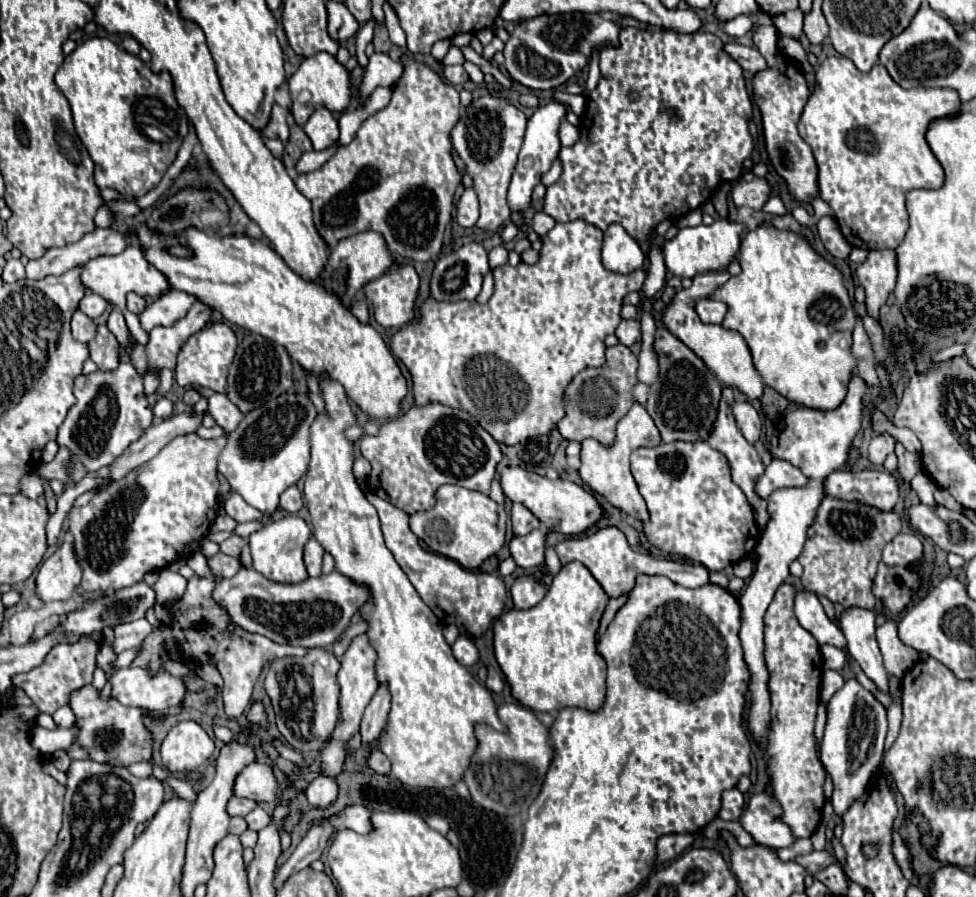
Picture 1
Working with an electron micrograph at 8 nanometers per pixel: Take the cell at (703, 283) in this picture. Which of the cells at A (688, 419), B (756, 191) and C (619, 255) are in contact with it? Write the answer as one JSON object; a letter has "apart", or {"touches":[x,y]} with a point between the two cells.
{"A":{"touches":[694,354]},"B":"apart","C":"apart"}

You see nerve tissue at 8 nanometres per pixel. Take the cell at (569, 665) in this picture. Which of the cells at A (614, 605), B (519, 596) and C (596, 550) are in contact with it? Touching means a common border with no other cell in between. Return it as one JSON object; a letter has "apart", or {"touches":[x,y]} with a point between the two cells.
{"A":{"touches":[601,616]},"B":{"touches":[534,605]},"C":{"touches":[590,574]}}

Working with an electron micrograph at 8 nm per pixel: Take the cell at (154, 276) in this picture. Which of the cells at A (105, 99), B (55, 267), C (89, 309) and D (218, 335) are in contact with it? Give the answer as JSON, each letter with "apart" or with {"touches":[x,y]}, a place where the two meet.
{"A":"apart","B":{"touches":[111,254]},"C":{"touches":[100,296]},"D":"apart"}

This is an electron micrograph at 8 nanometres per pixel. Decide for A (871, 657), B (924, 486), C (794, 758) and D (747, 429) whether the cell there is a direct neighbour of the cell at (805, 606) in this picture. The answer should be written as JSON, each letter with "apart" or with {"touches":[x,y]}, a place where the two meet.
{"A":{"touches":[842,634]},"B":"apart","C":{"touches":[800,623]},"D":"apart"}

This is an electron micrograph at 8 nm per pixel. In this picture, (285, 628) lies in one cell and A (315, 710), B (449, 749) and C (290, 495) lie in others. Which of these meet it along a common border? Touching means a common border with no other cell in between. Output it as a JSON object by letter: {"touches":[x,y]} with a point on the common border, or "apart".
{"A":{"touches":[318,647]},"B":{"touches":[357,583]},"C":"apart"}

